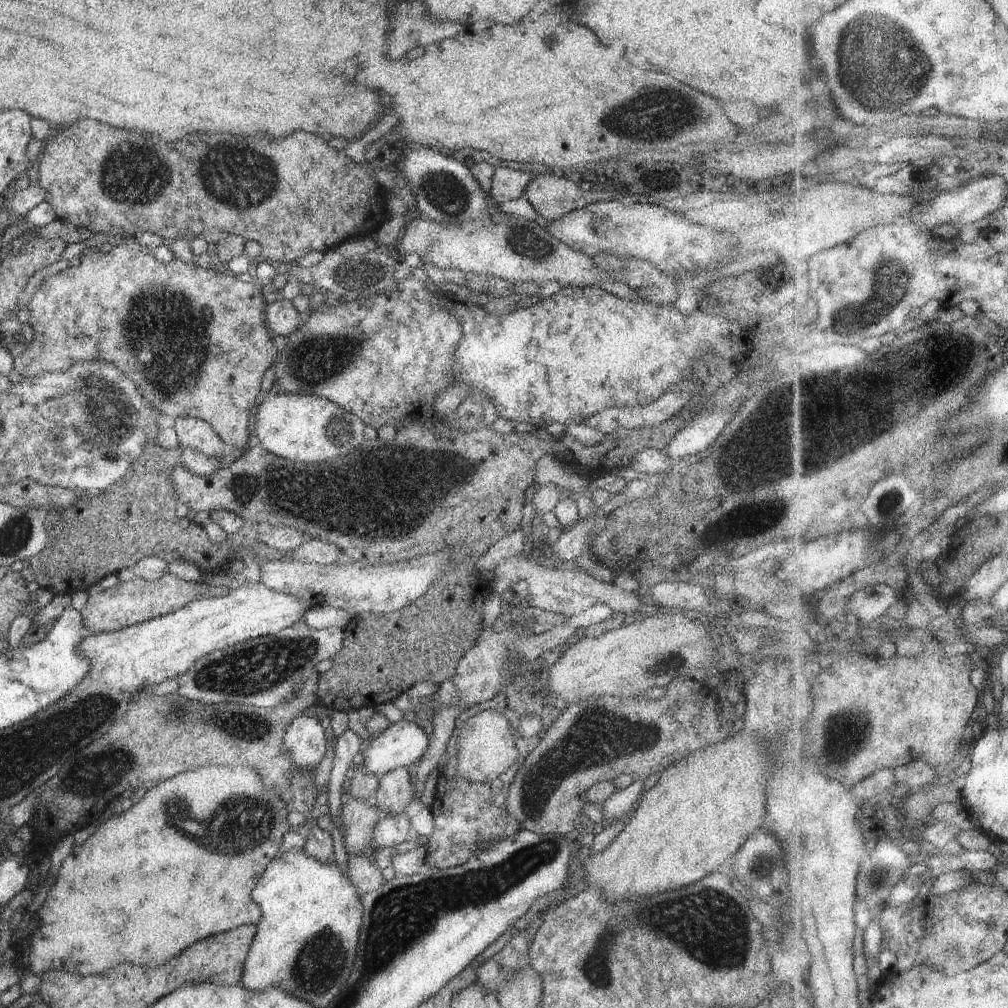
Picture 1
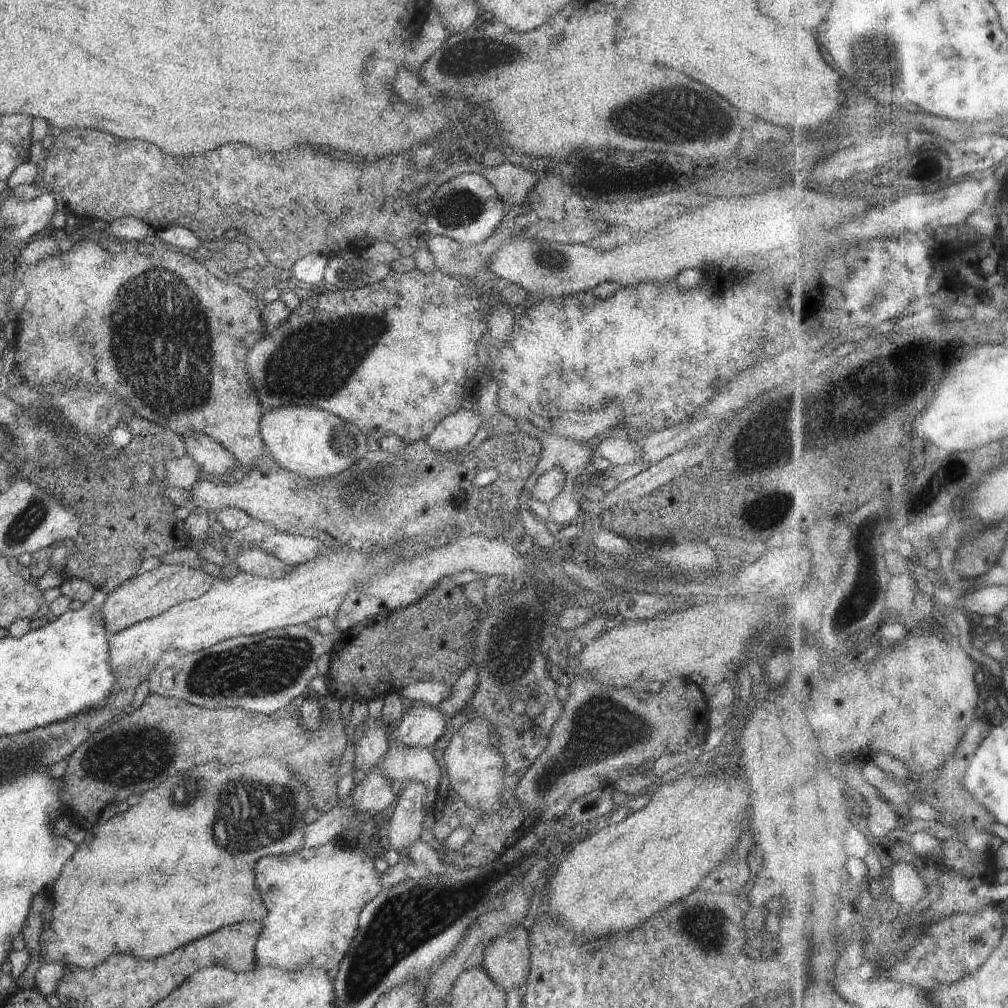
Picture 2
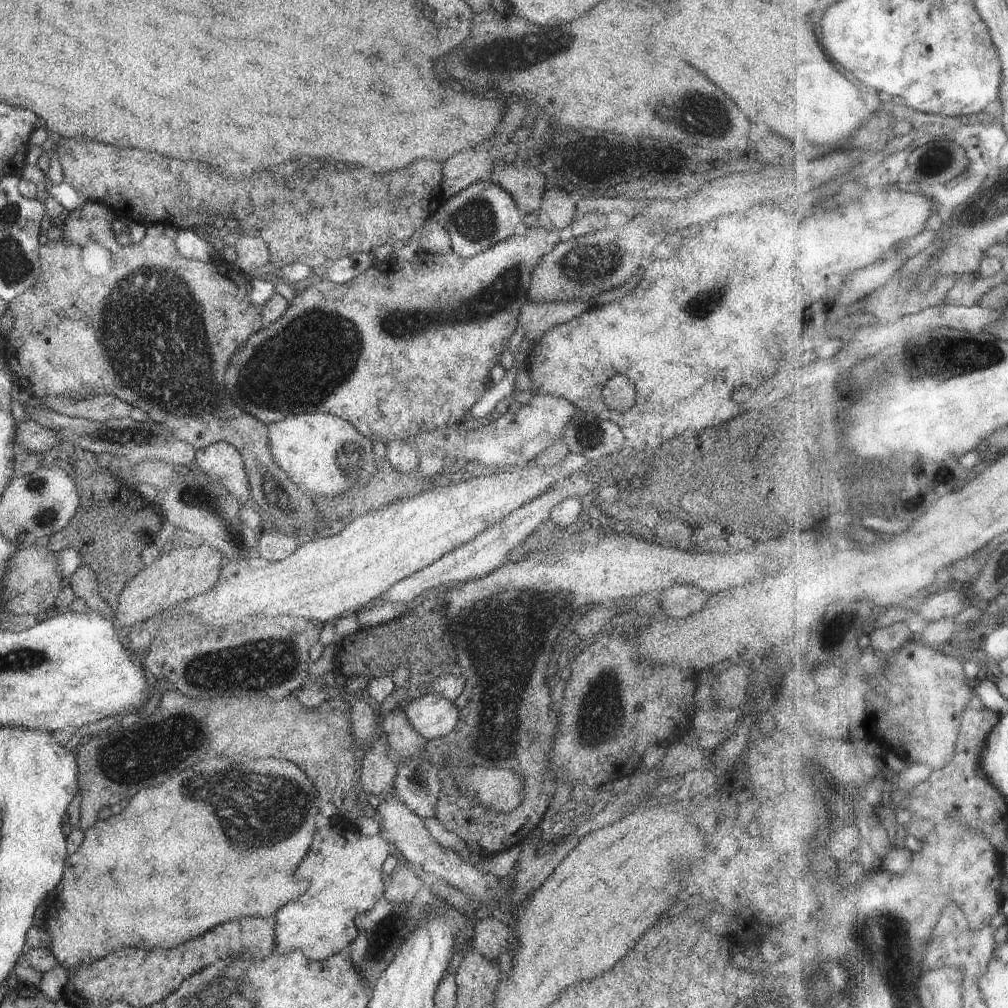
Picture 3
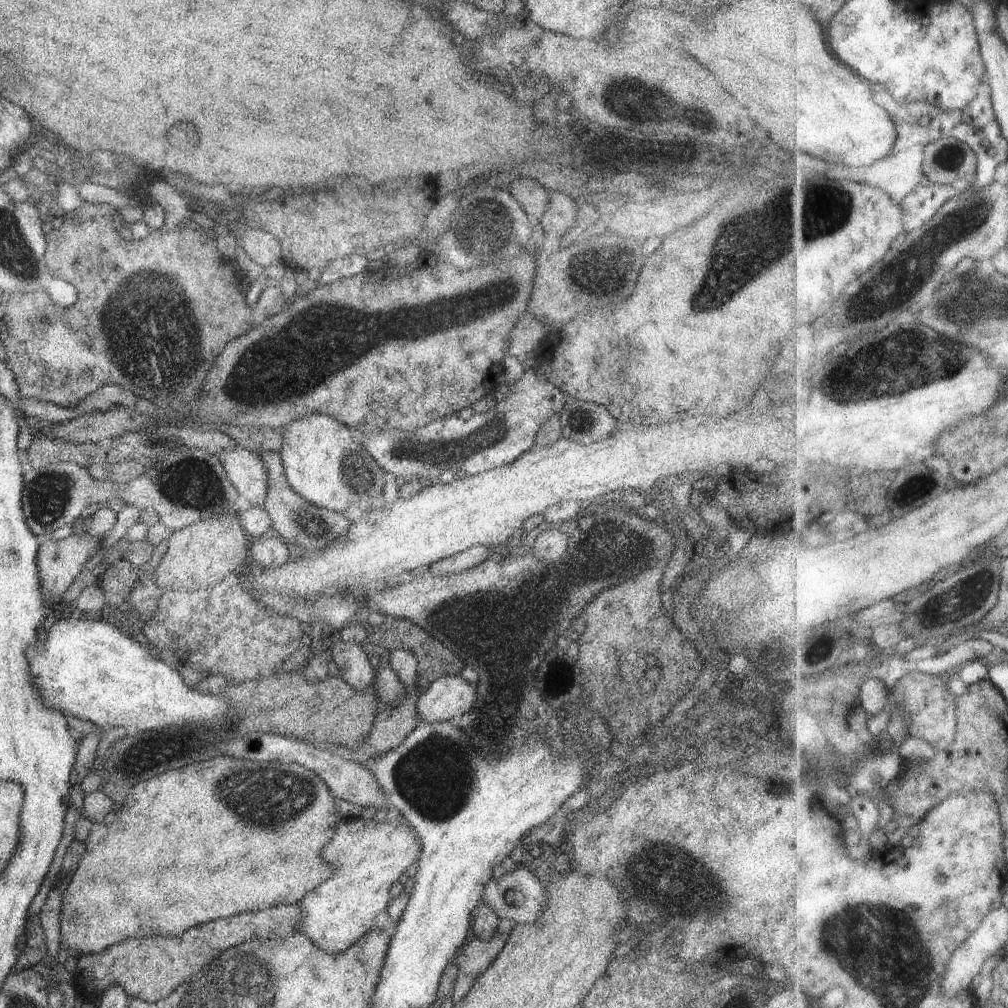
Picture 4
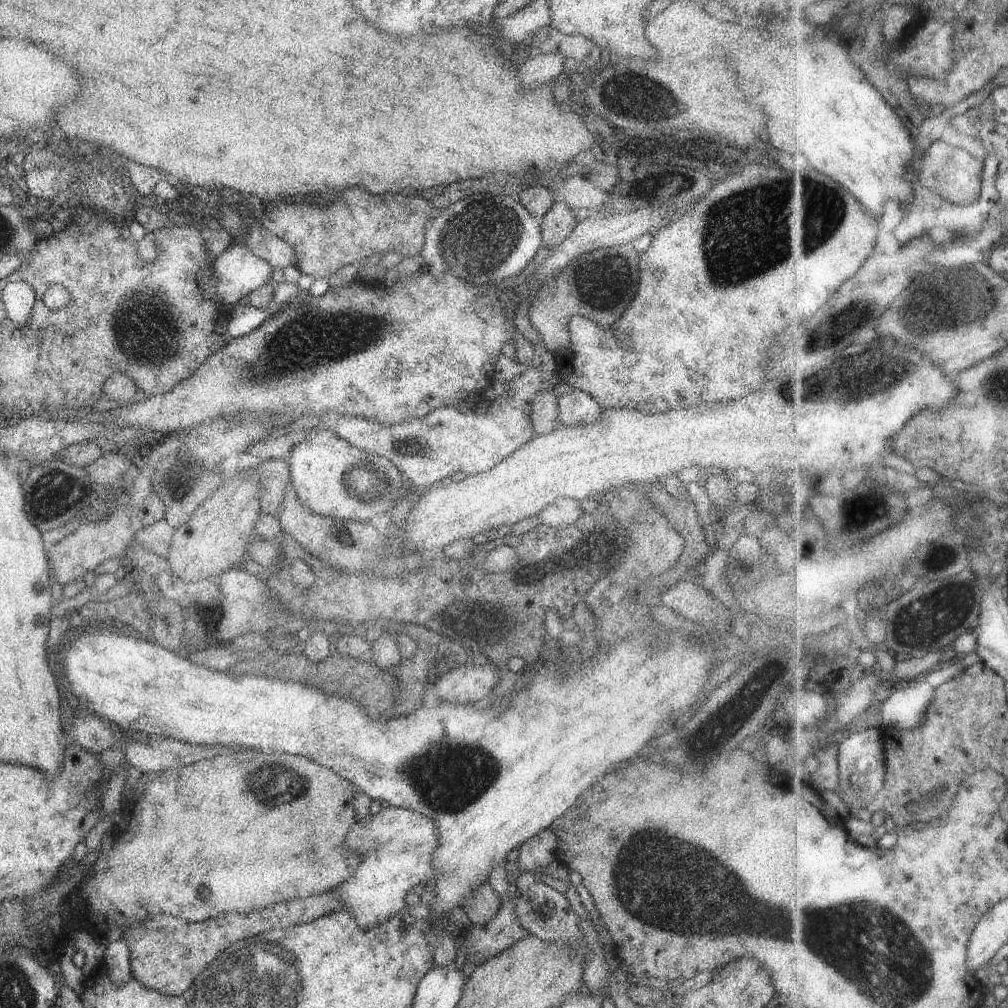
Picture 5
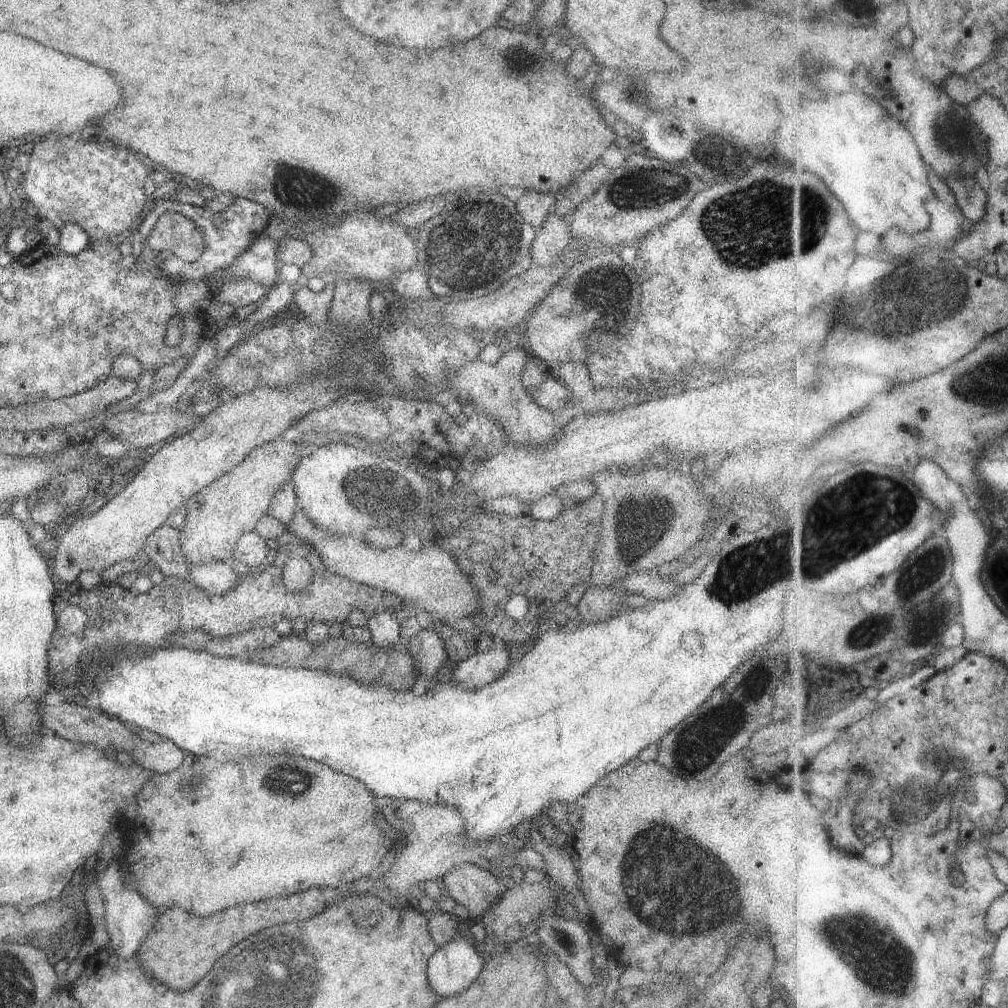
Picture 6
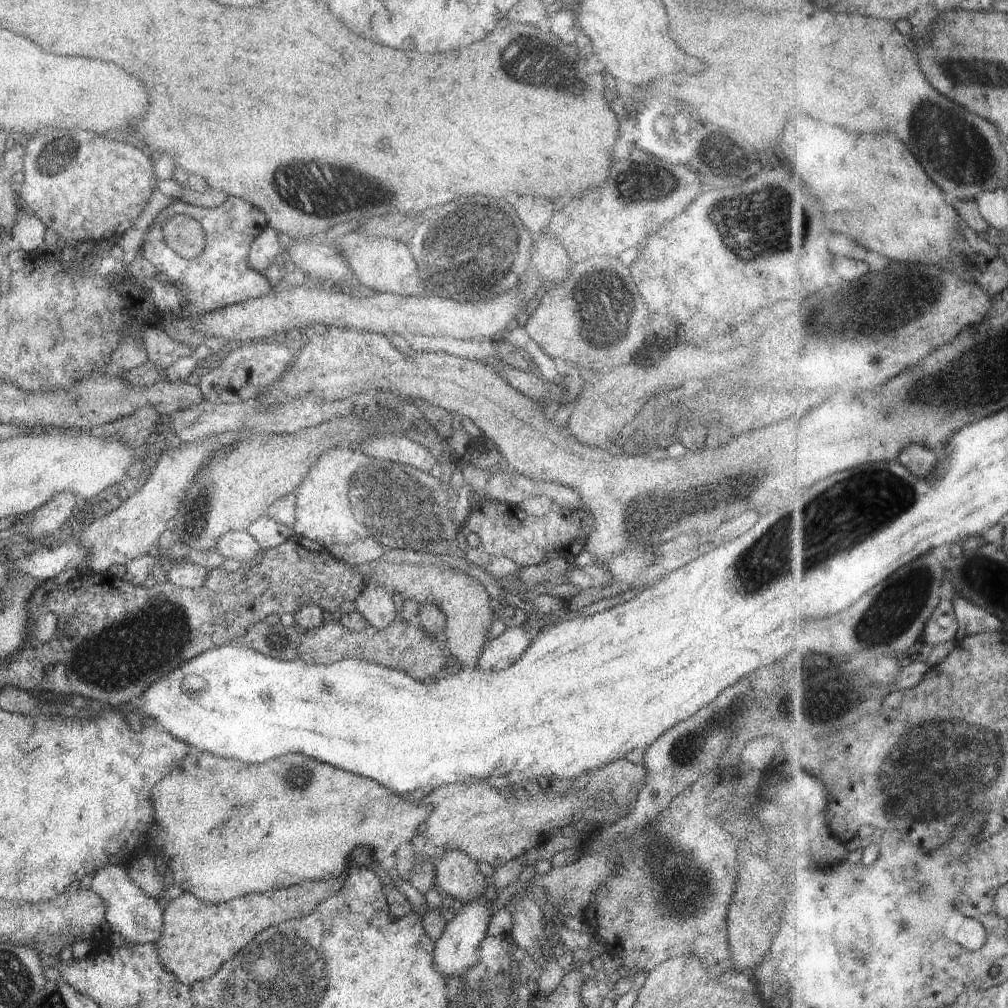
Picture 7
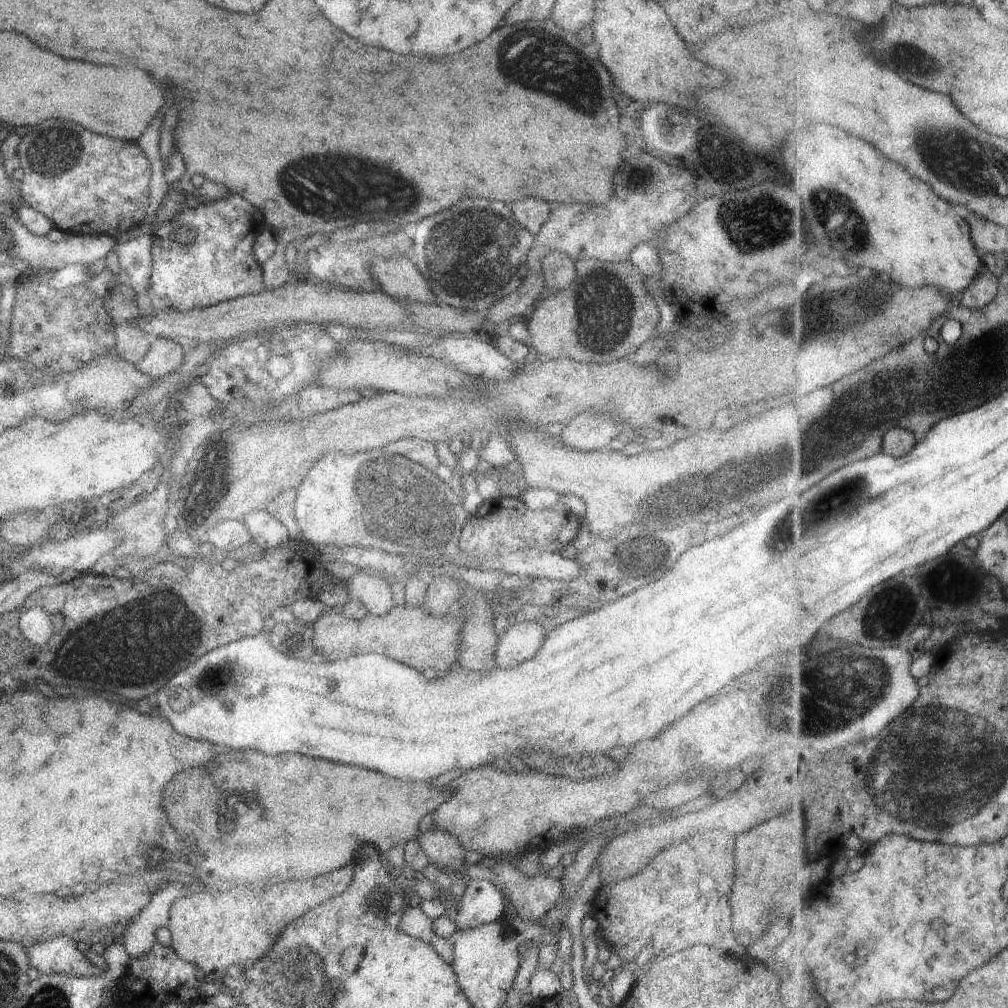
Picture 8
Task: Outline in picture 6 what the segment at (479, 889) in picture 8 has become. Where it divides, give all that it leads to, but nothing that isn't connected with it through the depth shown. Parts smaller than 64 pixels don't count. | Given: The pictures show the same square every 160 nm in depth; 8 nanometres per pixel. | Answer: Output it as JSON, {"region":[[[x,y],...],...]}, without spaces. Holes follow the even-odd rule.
{"region":[[[453,932],[446,939],[446,946],[438,949],[427,962],[429,988],[444,999],[468,990],[482,972],[485,956],[474,949],[471,938]]]}

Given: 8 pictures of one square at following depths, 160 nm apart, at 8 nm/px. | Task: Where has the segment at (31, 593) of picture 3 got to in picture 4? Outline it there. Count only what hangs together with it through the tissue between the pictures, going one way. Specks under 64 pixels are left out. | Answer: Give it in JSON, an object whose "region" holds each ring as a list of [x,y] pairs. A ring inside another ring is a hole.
{"region":[[[74,534],[62,540],[52,538],[40,544],[35,562],[41,593],[44,596],[63,595],[86,562],[101,552],[100,546],[101,543],[98,544],[94,538]],[[97,546],[99,551],[94,551]]]}

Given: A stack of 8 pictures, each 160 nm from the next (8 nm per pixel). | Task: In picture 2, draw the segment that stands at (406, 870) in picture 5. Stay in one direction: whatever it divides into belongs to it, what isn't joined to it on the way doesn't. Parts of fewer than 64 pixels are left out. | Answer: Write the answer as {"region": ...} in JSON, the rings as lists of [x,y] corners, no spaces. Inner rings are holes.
{"region":[[[339,835],[319,848],[304,847],[294,854],[260,858],[256,864],[256,886],[268,915],[264,918],[263,928],[254,948],[256,965],[260,968],[274,966],[288,971],[310,966],[336,973],[357,934],[360,912],[383,890],[374,859],[384,847],[379,840],[370,846],[355,845]]]}

